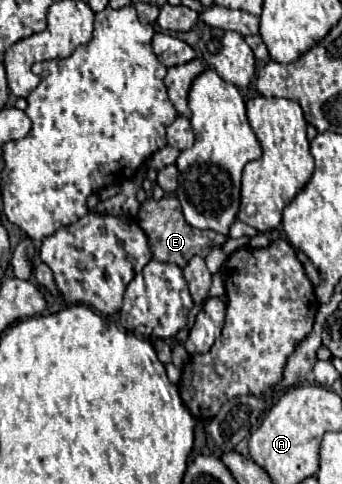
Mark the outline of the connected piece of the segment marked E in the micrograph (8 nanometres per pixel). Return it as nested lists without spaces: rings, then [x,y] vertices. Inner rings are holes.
[[[164,195],[160,201],[146,199],[140,205],[136,221],[148,235],[148,243],[154,253],[154,259],[164,261],[164,263],[174,263],[178,267],[184,267],[194,255],[206,257],[210,253],[210,249],[222,247],[226,243],[226,237],[222,233],[214,233],[210,229],[202,231],[202,229],[194,229],[192,225],[188,225],[182,215],[182,205],[174,195]]]

